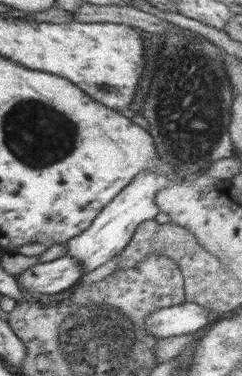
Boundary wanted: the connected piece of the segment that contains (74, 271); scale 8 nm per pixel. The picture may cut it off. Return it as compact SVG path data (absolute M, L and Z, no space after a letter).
M66 255L29 267L18 275L18 284L35 293L55 295L73 287L82 276L82 263L77 258Z

